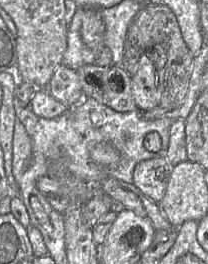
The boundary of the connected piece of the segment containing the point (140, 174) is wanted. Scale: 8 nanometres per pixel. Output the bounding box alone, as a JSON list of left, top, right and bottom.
[133,155,173,204]

